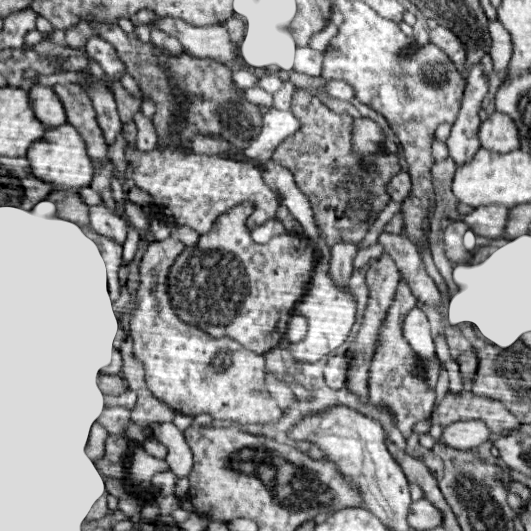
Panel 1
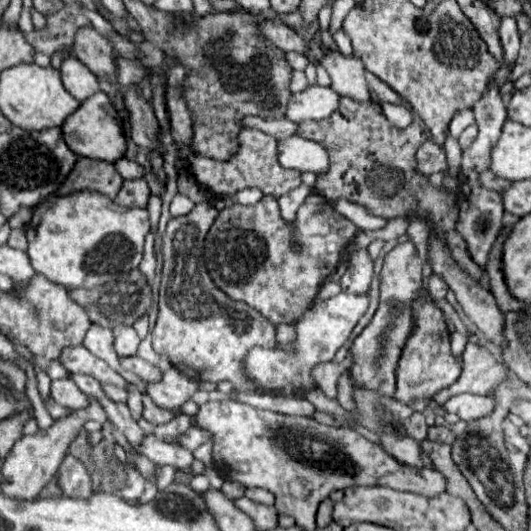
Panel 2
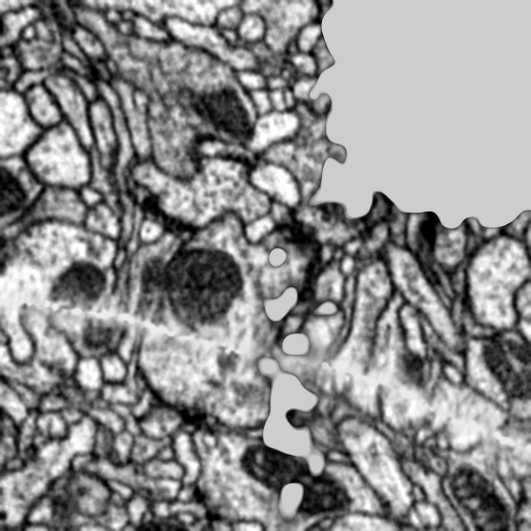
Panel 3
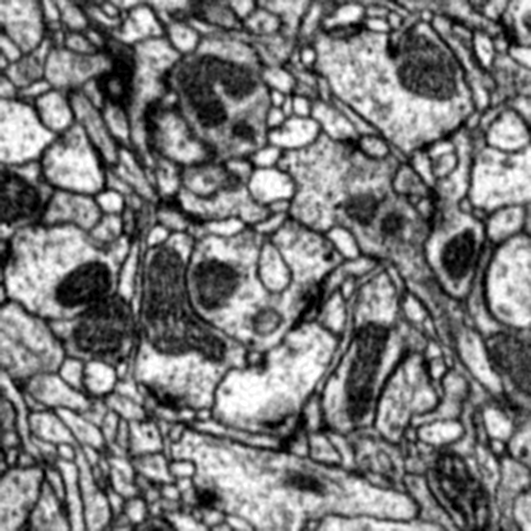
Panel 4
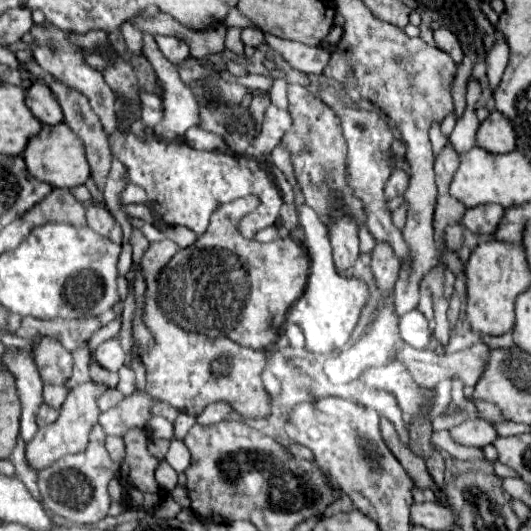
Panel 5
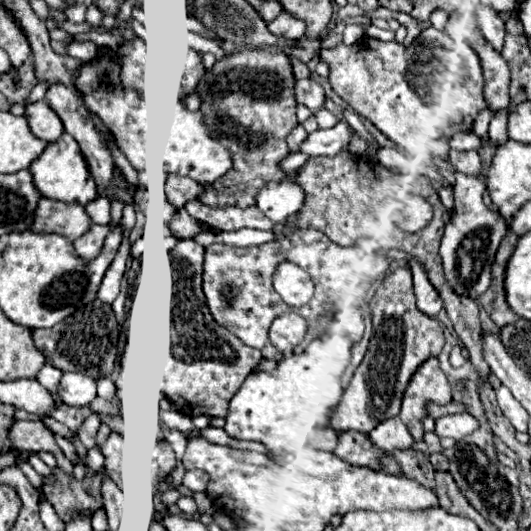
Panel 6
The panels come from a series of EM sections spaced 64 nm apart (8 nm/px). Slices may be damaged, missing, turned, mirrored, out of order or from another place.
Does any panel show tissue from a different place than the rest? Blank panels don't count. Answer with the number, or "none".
none

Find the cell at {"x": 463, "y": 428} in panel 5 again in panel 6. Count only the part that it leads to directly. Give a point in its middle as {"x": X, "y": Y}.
{"x": 457, "y": 427}

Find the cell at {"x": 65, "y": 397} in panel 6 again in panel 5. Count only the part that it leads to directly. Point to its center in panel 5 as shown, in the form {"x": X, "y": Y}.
{"x": 110, "y": 354}

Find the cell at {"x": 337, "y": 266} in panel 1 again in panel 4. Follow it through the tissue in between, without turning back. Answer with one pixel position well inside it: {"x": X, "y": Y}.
{"x": 333, "y": 313}

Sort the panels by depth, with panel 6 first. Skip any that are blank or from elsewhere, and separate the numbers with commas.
6, 4, 2, 3, 1, 5

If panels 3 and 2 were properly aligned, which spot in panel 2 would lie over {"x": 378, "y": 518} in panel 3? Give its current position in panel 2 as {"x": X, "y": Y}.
{"x": 392, "y": 488}

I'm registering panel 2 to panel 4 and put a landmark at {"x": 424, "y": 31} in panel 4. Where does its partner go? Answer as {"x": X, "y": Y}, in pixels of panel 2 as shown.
{"x": 450, "y": 4}

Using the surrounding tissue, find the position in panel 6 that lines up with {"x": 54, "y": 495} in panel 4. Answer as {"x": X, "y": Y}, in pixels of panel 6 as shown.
{"x": 38, "y": 503}

